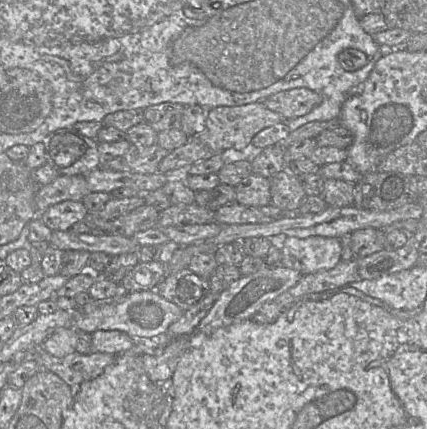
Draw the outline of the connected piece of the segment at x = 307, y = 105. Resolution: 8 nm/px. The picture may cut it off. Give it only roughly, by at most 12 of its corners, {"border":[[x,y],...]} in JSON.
{"border":[[308,88],[278,92],[263,100],[285,121],[309,113],[322,95]]}

